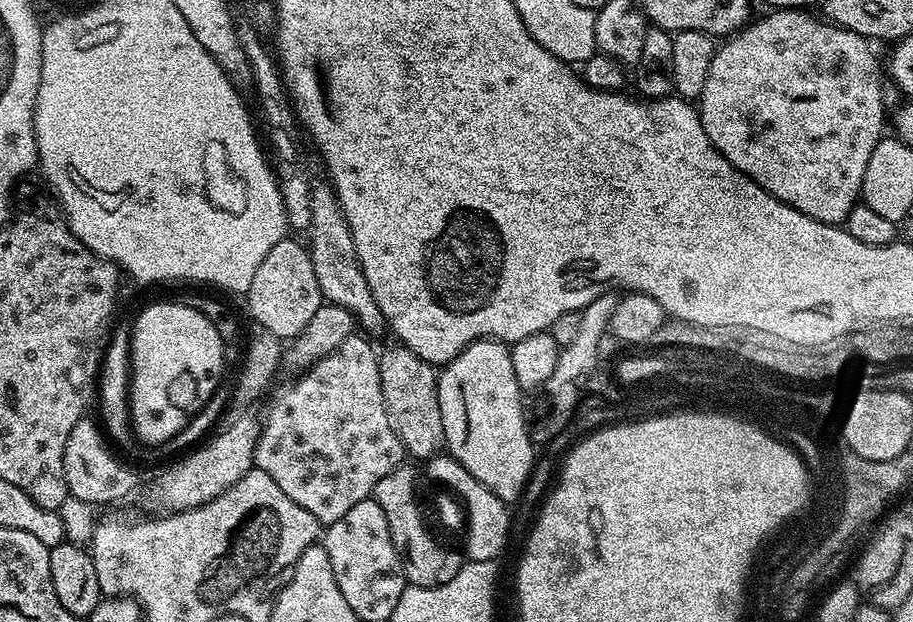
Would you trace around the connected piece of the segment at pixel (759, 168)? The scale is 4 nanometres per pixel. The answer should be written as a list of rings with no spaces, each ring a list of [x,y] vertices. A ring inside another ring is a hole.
[[[781,8],[769,11],[769,16],[755,20],[727,37],[717,47],[714,58],[710,62],[710,74],[706,74],[706,86],[698,101],[700,121],[706,130],[706,138],[719,150],[734,167],[746,174],[762,190],[766,190],[774,198],[794,206],[802,214],[814,218],[818,222],[826,222],[837,226],[843,225],[850,210],[860,200],[862,174],[866,174],[866,162],[870,162],[870,154],[874,154],[874,146],[885,135],[884,132],[884,99],[885,81],[880,81],[880,64],[872,53],[873,45],[867,36],[854,34],[849,28],[840,28],[837,24],[829,24],[819,15],[811,16],[811,11],[798,8]]]

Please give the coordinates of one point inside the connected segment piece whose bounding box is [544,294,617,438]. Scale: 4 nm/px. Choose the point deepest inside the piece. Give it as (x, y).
(577, 361)

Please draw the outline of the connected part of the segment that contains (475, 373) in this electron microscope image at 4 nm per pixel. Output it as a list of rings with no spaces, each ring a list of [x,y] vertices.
[[[475,340],[470,346],[463,348],[451,362],[439,369],[437,392],[438,406],[441,407],[442,424],[445,427],[447,455],[453,456],[459,464],[466,466],[466,470],[470,470],[470,474],[474,474],[474,478],[478,478],[478,482],[482,482],[482,486],[486,486],[486,490],[490,490],[502,503],[509,506],[515,505],[515,500],[519,501],[523,497],[525,488],[528,487],[528,478],[532,475],[534,467],[534,455],[532,456],[532,440],[528,437],[528,424],[524,421],[524,404],[520,401],[522,389],[518,386],[518,378],[514,378],[514,362],[512,361],[509,345],[498,340]]]

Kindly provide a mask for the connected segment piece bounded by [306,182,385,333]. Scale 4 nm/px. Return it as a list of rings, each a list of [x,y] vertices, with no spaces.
[[[327,182],[312,184],[310,190],[310,207],[313,215],[310,228],[306,232],[306,247],[310,254],[310,262],[314,266],[314,278],[318,278],[320,295],[327,303],[342,306],[356,317],[356,323],[365,333],[376,332],[385,327],[382,310],[378,310],[378,302],[374,302],[374,294],[370,294],[370,286],[362,274],[362,266],[358,262],[358,254],[354,250],[354,238],[340,210],[340,203],[332,185]]]

